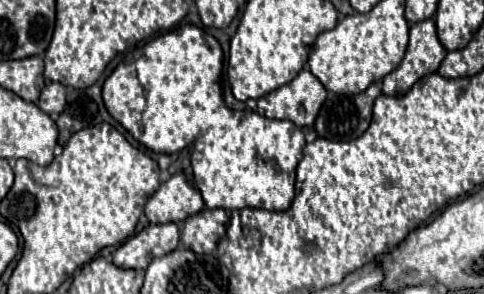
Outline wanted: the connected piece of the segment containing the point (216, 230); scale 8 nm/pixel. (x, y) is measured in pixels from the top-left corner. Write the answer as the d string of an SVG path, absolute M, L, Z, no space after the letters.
M201 210L189 216L183 224L180 245L197 254L209 254L217 248L219 238L225 234L229 224L229 216L225 210Z

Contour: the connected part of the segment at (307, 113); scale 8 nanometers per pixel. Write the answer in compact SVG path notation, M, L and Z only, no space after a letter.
M305 68L289 84L257 100L257 112L265 118L291 120L299 128L313 126L321 104L327 98L323 84Z

